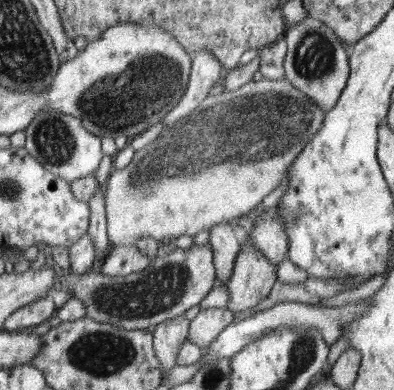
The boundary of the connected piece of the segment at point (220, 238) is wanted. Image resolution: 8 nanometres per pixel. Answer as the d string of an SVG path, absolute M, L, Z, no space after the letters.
M229 223L215 224L208 231L208 244L211 244L213 250L216 278L229 282L240 250L239 240L235 237L235 232Z

